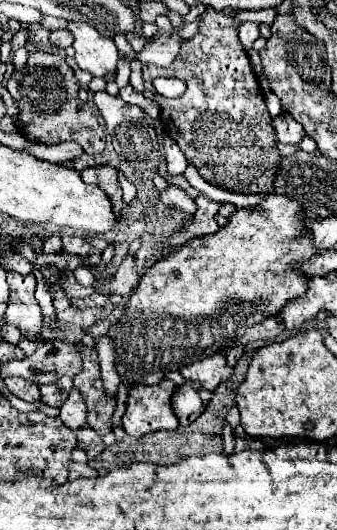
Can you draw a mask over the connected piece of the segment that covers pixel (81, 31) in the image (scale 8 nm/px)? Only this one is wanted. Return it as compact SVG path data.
M68 23L68 31L74 35L74 59L82 71L92 73L94 77L116 73L118 49L112 37L98 33L88 23Z

